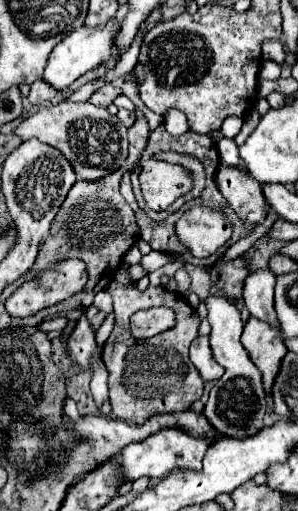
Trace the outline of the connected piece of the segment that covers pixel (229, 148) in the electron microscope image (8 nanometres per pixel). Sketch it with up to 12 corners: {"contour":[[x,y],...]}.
{"contour":[[231,138],[217,144],[221,162],[245,166],[239,158],[239,146]]}

